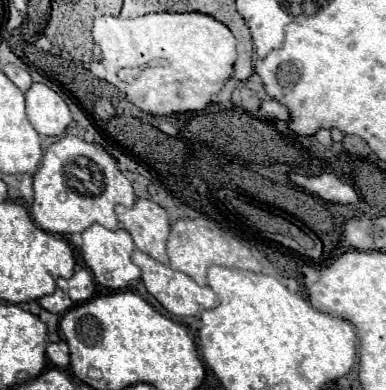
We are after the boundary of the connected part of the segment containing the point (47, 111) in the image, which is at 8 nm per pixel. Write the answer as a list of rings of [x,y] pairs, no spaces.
[[[32,83],[26,91],[26,115],[40,135],[58,137],[72,121],[66,101],[48,85]]]

